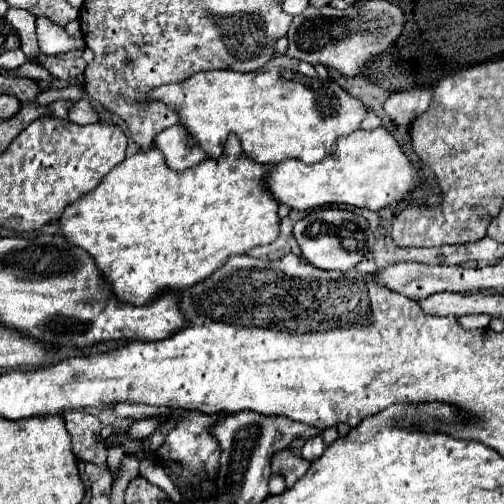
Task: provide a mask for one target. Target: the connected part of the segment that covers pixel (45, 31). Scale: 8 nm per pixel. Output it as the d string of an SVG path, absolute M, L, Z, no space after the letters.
M45 15L36 19L36 35L39 47L45 55L67 53L71 49L85 49L85 41L81 37L71 37L65 27L45 19Z

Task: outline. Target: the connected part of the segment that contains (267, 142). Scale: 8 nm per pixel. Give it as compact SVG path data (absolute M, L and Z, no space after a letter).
M279 55L261 71L197 73L179 85L163 85L145 101L163 101L179 111L181 123L197 137L207 157L219 157L229 133L237 133L245 153L265 165L285 159L317 163L331 155L337 139L361 129L369 109L335 81L321 79L311 63Z

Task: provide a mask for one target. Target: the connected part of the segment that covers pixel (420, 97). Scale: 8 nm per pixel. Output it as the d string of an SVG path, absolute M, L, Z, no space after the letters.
M421 85L411 91L391 93L389 99L385 101L385 113L397 125L409 125L417 115L427 111L431 97L433 97L433 91L429 85Z

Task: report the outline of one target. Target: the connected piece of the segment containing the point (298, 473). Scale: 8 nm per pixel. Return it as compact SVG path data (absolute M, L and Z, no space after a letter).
M283 449L283 451L275 453L275 457L271 459L271 471L281 473L285 477L287 487L293 487L295 481L309 471L309 467L307 467L307 459L293 457L293 455L289 455L287 449Z

